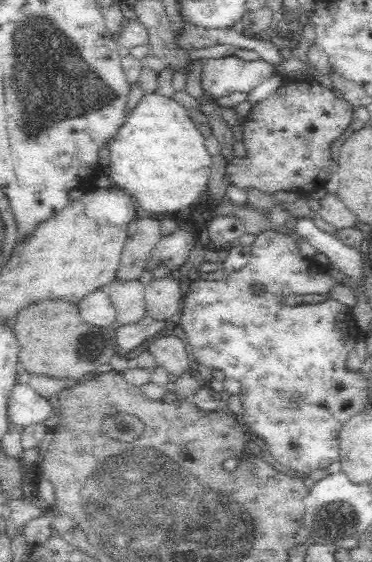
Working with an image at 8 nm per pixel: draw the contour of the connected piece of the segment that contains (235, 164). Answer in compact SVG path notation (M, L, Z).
M315 79L285 81L270 97L253 104L243 124L242 143L246 147L246 159L234 156L229 161L223 184L225 187L235 186L246 193L249 190L257 190L271 195L278 191L309 195L315 190L326 187L331 165L329 147L351 125L353 108L354 106L336 90L330 90Z

